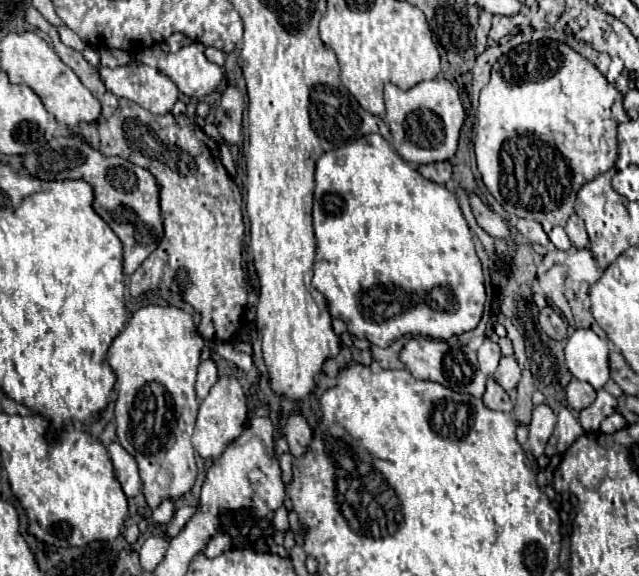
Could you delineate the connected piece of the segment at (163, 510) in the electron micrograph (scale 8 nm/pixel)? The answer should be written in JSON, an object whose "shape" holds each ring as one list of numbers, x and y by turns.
{"shape":[[166,499,153,511,152,520,153,522,156,522,157,525,164,525,170,522,174,514,175,507,173,502]]}

